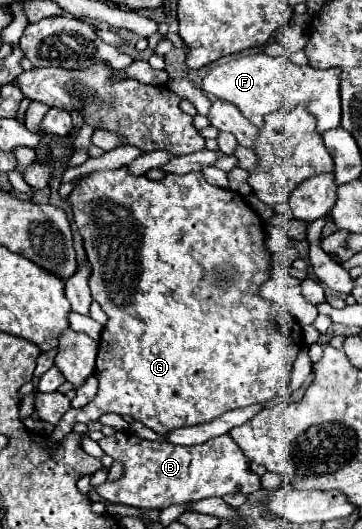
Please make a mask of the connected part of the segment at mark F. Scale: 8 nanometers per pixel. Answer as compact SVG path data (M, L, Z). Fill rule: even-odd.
M251 54L235 58L227 64L213 68L201 84L205 94L211 94L223 102L239 108L239 112L257 128L263 126L263 118L281 108L293 110L303 106L317 120L317 132L337 128L341 124L341 102L339 102L339 68L319 70L313 66L297 66L287 56L267 56Z

